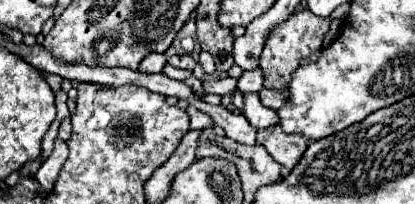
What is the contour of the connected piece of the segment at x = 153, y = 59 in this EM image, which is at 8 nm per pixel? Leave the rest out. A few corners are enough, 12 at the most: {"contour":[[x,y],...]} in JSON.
{"contour":[[149,54],[139,72],[157,74],[167,64],[163,54]]}

